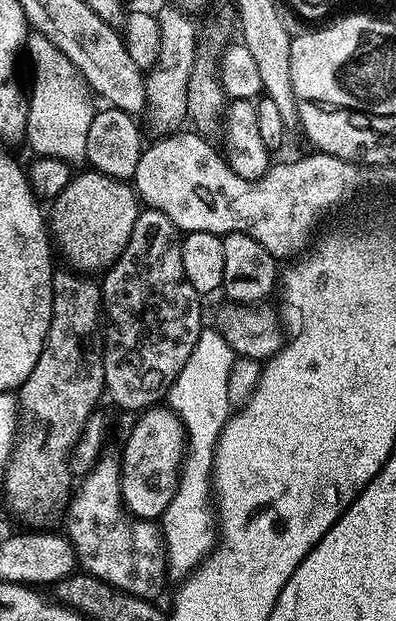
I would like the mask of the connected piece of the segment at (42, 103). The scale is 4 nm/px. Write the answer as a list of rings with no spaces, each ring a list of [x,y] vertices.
[[[28,35],[25,52],[31,55],[31,72],[35,75],[31,88],[29,84],[25,144],[32,148],[35,156],[61,158],[68,162],[82,161],[87,155],[85,142],[89,142],[89,126],[97,111],[91,89],[73,62],[69,62],[69,58],[65,58],[65,54],[49,42],[49,38]]]

